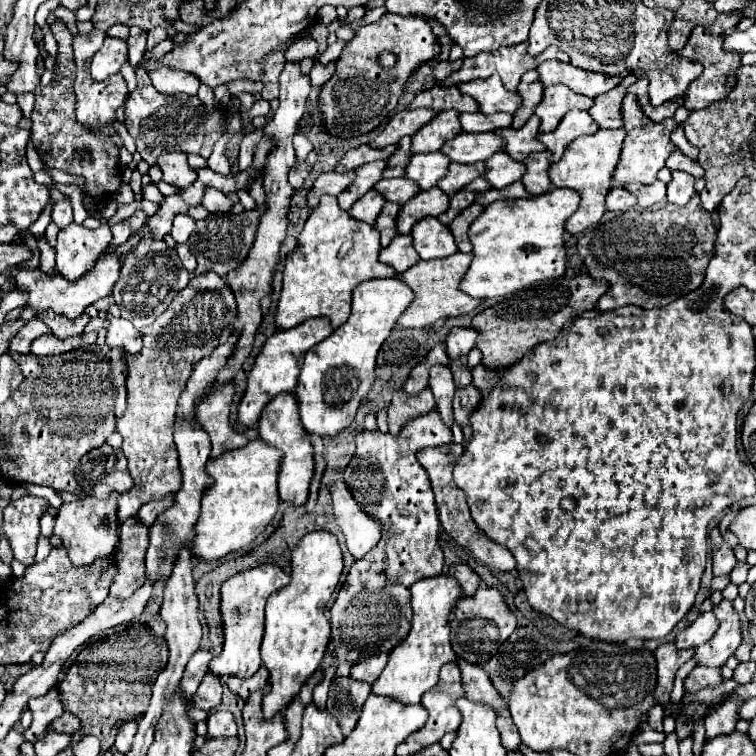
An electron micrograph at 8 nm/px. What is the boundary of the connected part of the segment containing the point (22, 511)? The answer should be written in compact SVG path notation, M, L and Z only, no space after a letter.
M36 497L10 501L10 505L4 509L4 537L12 547L14 559L26 567L34 563L40 533L38 521L44 511L48 511L48 501Z

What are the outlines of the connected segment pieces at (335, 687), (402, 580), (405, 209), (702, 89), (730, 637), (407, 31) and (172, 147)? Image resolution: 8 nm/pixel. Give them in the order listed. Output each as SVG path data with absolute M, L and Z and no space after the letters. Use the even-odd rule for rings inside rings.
M342 677L330 685L328 693L328 711L338 719L338 725L344 735L350 735L350 731L356 727L362 705L366 697L370 695L370 685L354 681L350 677Z
M436 411L408 421L398 437L380 431L362 431L356 435L356 455L344 471L344 483L354 493L358 505L382 523L384 535L366 557L352 565L338 599L330 609L332 635L328 643L328 657L324 657L318 671L304 681L298 695L286 707L284 715L290 733L300 733L302 711L312 703L312 691L324 679L324 669L330 667L334 659L336 665L354 665L358 659L390 653L410 631L410 587L420 579L442 573L444 555L436 541L440 523L434 495L430 477L420 467L416 453L424 447L436 447L450 441L452 431L442 423Z
M432 187L428 191L420 191L416 197L412 197L406 205L402 205L398 213L398 233L406 235L412 231L414 223L424 217L438 217L446 211L450 203L450 197L440 189Z
M698 25L698 27L694 27L694 31L692 31L686 47L680 51L680 55L704 65L704 73L686 89L684 107L688 107L692 111L702 109L702 107L708 107L714 101L724 99L732 91L732 87L736 83L736 71L742 65L740 63L742 55L734 55L734 51L722 51L722 35L708 33L702 25Z
M724 599L712 611L714 611L720 627L706 645L702 645L702 647L698 647L698 651L694 651L694 659L698 665L704 665L704 667L722 667L728 661L728 657L734 655L734 651L742 643L742 631L740 631L738 613L734 611L730 601Z
M384 13L376 23L364 25L356 31L354 39L346 43L340 59L336 61L334 75L322 85L318 95L318 115L324 121L326 133L342 139L360 137L384 123L388 113L398 105L410 75L426 61L440 53L436 37L424 19L406 19L402 15ZM382 51L394 53L398 65L382 67L378 55Z
M152 85L132 91L124 103L124 125L136 141L138 153L148 165L156 165L156 159L168 151L196 153L208 159L212 145L222 137L220 117L220 109L210 115L198 97L162 95Z

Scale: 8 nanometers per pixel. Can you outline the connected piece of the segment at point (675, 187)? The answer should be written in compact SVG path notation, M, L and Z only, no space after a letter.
M672 171L672 181L668 183L668 201L674 205L686 205L694 195L694 177L684 171Z

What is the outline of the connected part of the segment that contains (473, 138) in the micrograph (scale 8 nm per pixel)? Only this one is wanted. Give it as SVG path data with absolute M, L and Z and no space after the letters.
M460 133L442 147L442 153L456 163L476 163L490 159L490 155L494 155L500 149L504 149L504 143L502 137L496 133Z

